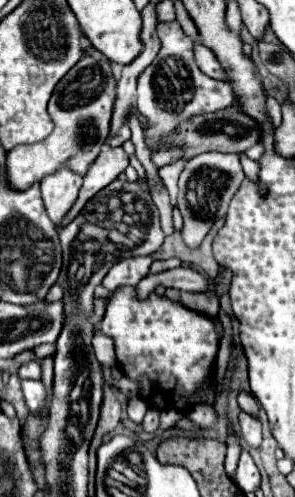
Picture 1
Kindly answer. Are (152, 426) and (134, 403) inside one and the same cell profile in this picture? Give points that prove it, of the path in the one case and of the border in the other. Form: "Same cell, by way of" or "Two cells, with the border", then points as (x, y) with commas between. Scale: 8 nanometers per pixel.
Two cells, with the border (139, 426), (144, 421), (144, 416), (146, 416), (146, 412), (148, 412), (148, 410), (150, 409)

